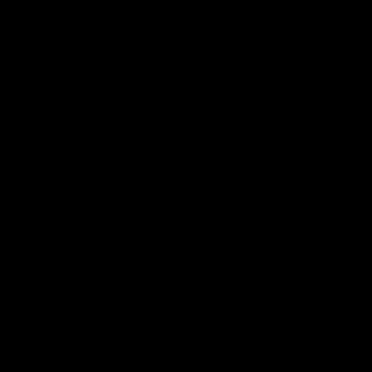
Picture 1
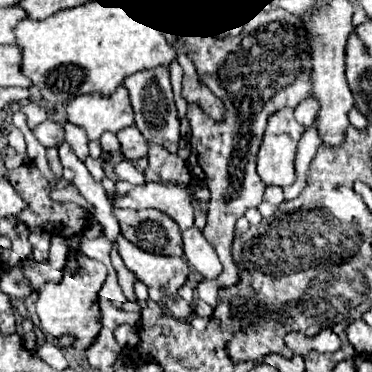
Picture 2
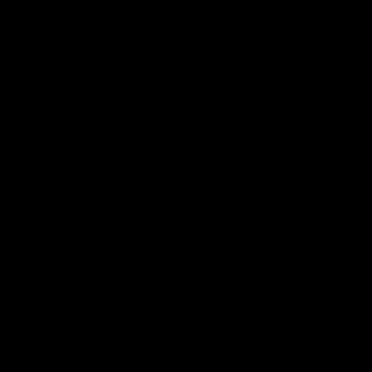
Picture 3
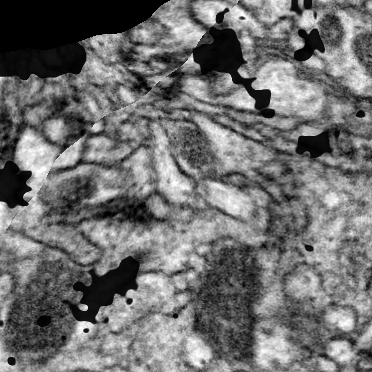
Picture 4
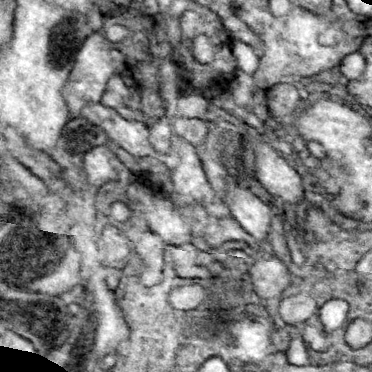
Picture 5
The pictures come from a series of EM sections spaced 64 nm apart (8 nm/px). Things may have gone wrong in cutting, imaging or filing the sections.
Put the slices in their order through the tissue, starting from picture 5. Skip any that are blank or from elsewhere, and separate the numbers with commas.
5, 4, 2

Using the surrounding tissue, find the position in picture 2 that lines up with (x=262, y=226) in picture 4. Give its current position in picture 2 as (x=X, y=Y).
(x=234, y=289)

